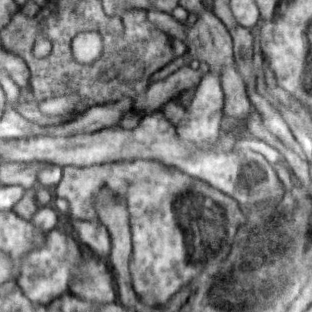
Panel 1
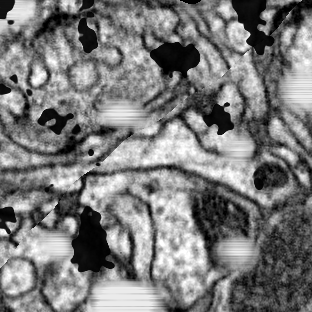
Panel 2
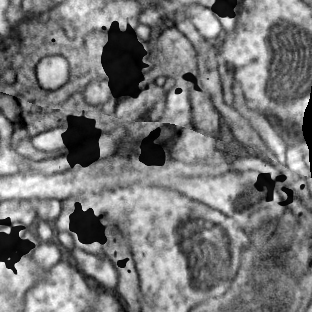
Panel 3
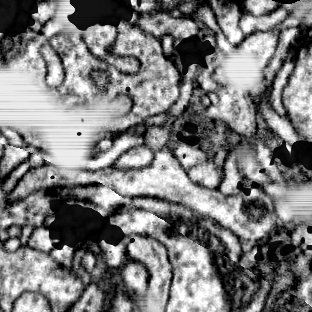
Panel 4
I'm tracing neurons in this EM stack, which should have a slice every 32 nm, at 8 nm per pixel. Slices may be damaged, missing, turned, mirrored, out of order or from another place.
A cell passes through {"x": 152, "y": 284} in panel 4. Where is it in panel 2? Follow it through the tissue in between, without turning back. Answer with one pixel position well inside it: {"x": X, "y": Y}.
{"x": 129, "y": 211}

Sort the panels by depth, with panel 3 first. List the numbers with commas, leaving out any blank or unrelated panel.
3, 1, 2, 4

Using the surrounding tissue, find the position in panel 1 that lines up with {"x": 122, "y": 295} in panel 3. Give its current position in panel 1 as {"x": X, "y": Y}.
{"x": 116, "y": 267}

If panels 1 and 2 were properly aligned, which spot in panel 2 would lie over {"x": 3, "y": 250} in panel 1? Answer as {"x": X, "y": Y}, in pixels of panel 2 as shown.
{"x": 25, "y": 258}

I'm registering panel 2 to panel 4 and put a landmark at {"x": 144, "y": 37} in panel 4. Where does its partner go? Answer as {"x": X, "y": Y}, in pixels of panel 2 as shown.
{"x": 125, "y": 30}

